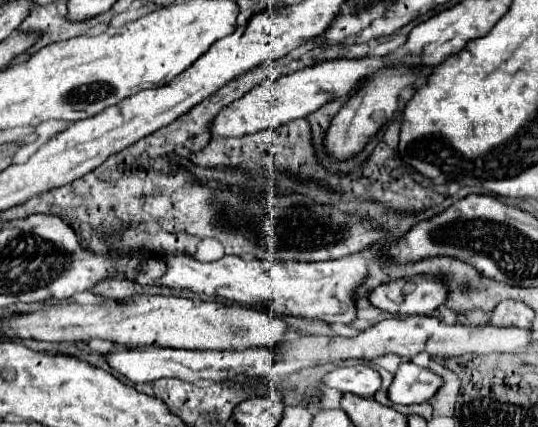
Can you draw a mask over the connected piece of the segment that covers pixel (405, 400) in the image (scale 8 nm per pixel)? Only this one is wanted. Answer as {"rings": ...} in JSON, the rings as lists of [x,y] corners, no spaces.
{"rings":[[[402,362],[388,388],[388,398],[394,404],[420,404],[426,402],[442,386],[442,378],[434,372],[416,366],[414,362]]]}

